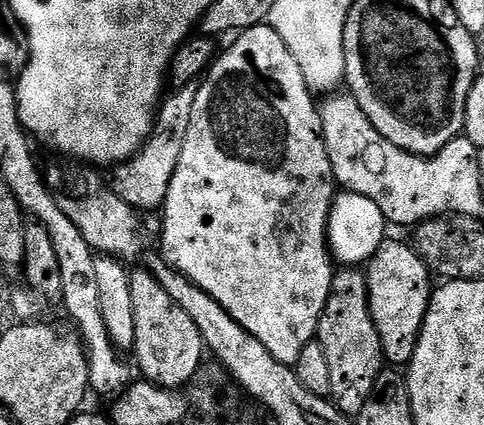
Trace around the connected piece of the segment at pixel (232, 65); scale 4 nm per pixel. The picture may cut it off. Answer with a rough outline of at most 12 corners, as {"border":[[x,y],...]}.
{"border":[[267,22],[196,90],[176,271],[278,362],[317,339],[338,185]]}

